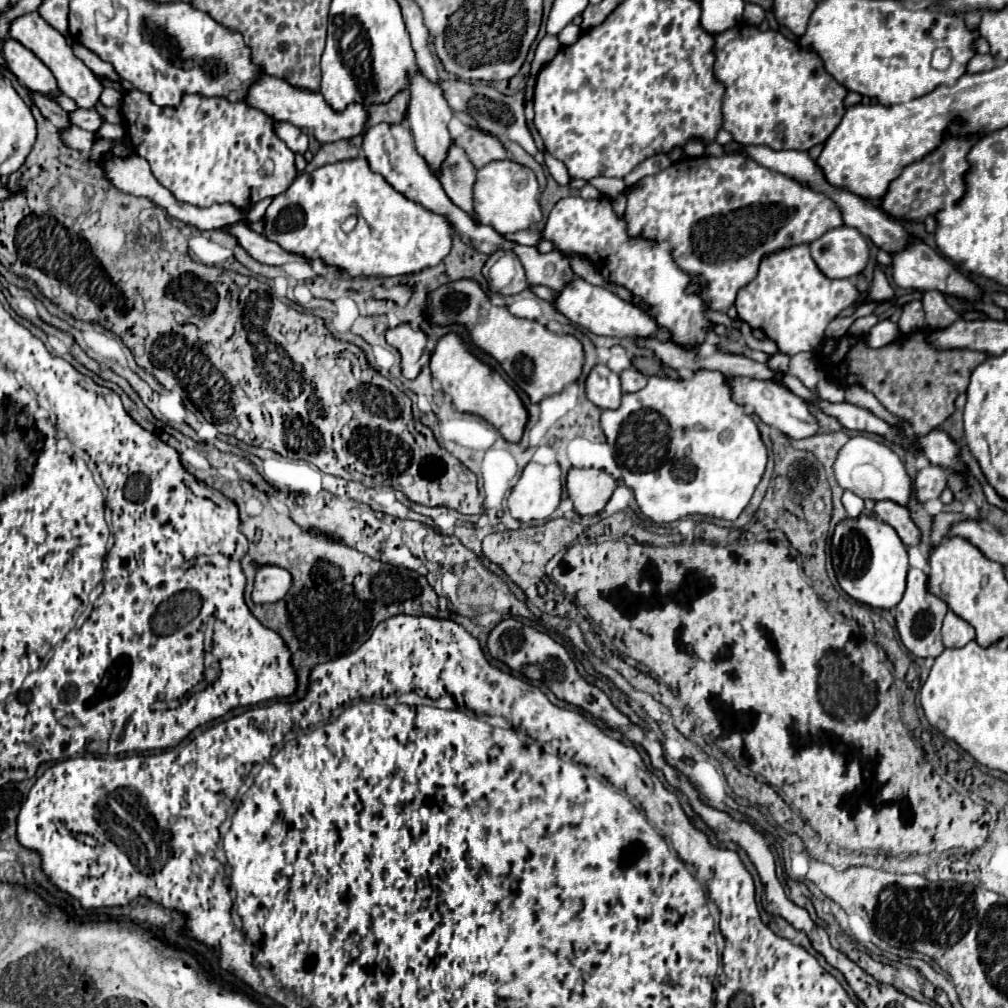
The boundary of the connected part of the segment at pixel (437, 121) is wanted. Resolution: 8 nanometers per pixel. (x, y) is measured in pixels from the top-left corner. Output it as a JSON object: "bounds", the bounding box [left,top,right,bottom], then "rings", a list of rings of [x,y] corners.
{"bounds":[407,73,451,171],"rings":[[[421,73],[413,75],[411,79],[411,101],[409,101],[409,113],[407,113],[407,127],[413,133],[415,139],[415,149],[417,153],[425,159],[425,163],[429,165],[429,169],[439,171],[443,161],[447,159],[447,151],[451,147],[451,135],[449,135],[449,121],[451,121],[451,107],[447,105],[441,87],[437,87],[437,83],[427,81]]]}

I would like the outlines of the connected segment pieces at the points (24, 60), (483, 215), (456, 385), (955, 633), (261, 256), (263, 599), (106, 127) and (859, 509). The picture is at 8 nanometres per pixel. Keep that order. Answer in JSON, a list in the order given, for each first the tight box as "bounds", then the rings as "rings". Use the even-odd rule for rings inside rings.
[{"bounds":[1,39,59,97],"rings":[[[5,39],[1,43],[1,53],[9,65],[9,69],[15,73],[15,77],[25,83],[31,91],[39,91],[47,97],[59,95],[57,83],[51,75],[51,71],[19,41]]]},{"bounds":[473,159,541,235],"rings":[[[509,159],[493,161],[477,169],[477,181],[473,185],[473,211],[481,223],[491,225],[501,235],[527,229],[531,221],[541,219],[539,185],[535,173],[529,167]]]},{"bounds":[429,333,529,443],"rings":[[[449,333],[437,341],[437,347],[433,351],[429,365],[431,365],[433,379],[439,381],[443,393],[451,397],[453,407],[459,413],[479,415],[481,419],[491,423],[509,443],[521,441],[525,425],[529,421],[529,413],[521,397],[509,383],[501,379],[501,375],[497,375],[493,369],[483,365],[475,355],[471,355],[455,333]]]},{"bounds":[941,611,975,647],"rings":[[[949,611],[945,615],[941,635],[945,647],[965,647],[969,641],[975,639],[975,629],[967,621],[957,617],[953,611]]]},{"bounds":[221,221,305,265],"rings":[[[245,221],[225,225],[225,227],[221,227],[221,231],[237,237],[239,245],[259,263],[267,263],[267,265],[283,265],[289,261],[305,263],[305,259],[301,259],[301,255],[285,255],[285,251],[281,251],[281,247],[277,247],[277,243],[269,243],[263,235],[253,231]]]},{"bounds":[251,565,291,605],"rings":[[[275,565],[259,567],[259,571],[255,575],[251,601],[255,605],[275,603],[277,599],[285,597],[285,591],[289,591],[289,583],[291,583],[289,573],[281,571],[281,567],[275,567]]]},{"bounds":[97,123,125,143],"rings":[[[103,123],[97,133],[97,137],[105,139],[105,141],[113,141],[113,143],[119,143],[125,139],[125,127],[123,125],[111,125],[111,123]]]},{"bounds":[843,491,865,519],"rings":[[[845,491],[845,493],[843,493],[843,507],[845,507],[845,511],[847,511],[847,515],[849,515],[851,519],[857,519],[857,517],[863,513],[865,503],[863,503],[863,499],[857,497],[855,493]]]}]

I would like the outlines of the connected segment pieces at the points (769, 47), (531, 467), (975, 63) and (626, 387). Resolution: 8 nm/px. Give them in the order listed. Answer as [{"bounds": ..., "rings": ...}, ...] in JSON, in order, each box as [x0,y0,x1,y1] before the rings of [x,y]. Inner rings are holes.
[{"bounds":[713,23,847,151],"rings":[[[739,23],[723,33],[713,35],[715,45],[715,63],[713,73],[715,79],[725,87],[721,113],[723,113],[723,129],[733,135],[737,143],[745,145],[767,145],[771,149],[797,149],[809,151],[817,143],[825,143],[829,135],[837,129],[845,115],[843,99],[847,89],[839,85],[821,65],[819,57],[797,43],[789,41],[777,31],[759,31],[749,23]]]},{"bounds":[507,461,561,521],"rings":[[[531,461],[507,497],[511,517],[517,521],[541,521],[561,501],[561,471],[557,463],[539,465]]]},{"bounds":[967,55,995,73],"rings":[[[973,55],[967,63],[967,73],[981,73],[995,67],[995,61],[991,55]]]},{"bounds":[619,369,647,393],"rings":[[[625,369],[619,377],[621,377],[621,389],[623,389],[623,393],[639,391],[647,383],[647,377],[643,373],[639,373],[637,369]]]}]

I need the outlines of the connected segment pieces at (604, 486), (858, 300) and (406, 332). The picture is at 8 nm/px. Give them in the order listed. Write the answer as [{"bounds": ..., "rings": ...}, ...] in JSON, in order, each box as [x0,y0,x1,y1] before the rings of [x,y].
[{"bounds":[565,469,617,517],"rings":[[[571,469],[567,473],[565,487],[575,511],[583,517],[603,511],[617,487],[617,481],[603,469]]]},{"bounds":[735,245,869,355],"rings":[[[801,245],[801,247],[789,247],[789,251],[779,251],[777,255],[765,257],[761,261],[757,277],[737,293],[735,307],[737,307],[741,319],[745,319],[751,327],[761,329],[771,341],[777,343],[777,347],[783,353],[795,355],[795,353],[801,353],[801,351],[811,351],[825,337],[827,325],[843,309],[847,309],[851,305],[865,303],[867,295],[869,293],[861,293],[853,285],[853,279],[841,279],[841,281],[825,279],[825,275],[821,275],[821,271],[817,271],[817,265],[813,263],[813,259],[809,255],[809,245]]]},{"bounds":[387,325,429,379],"rings":[[[399,325],[387,331],[387,343],[395,347],[401,355],[401,373],[407,379],[415,379],[423,369],[421,359],[429,353],[427,351],[427,335],[419,329],[411,329],[409,325]]]}]

